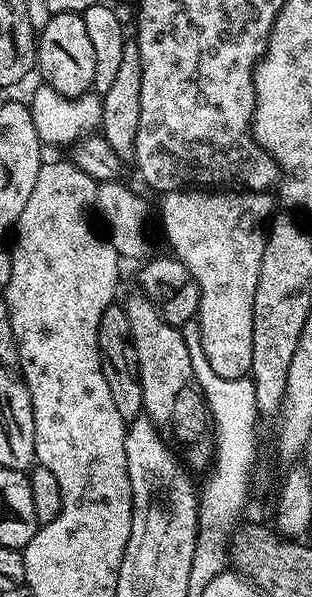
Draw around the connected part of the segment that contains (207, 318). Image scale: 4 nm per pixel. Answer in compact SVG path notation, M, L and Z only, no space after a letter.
M179 189L162 197L161 224L175 259L182 262L198 284L199 302L196 312L200 342L206 362L221 378L244 379L253 362L253 301L268 220L274 215L274 197L267 192L242 190Z

